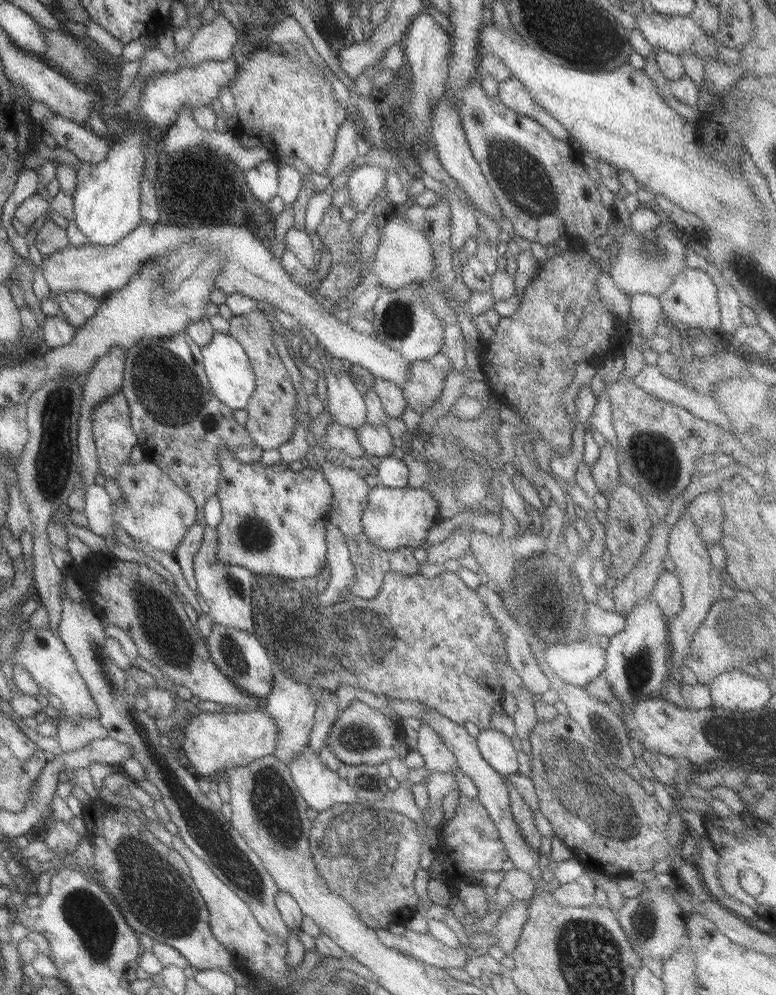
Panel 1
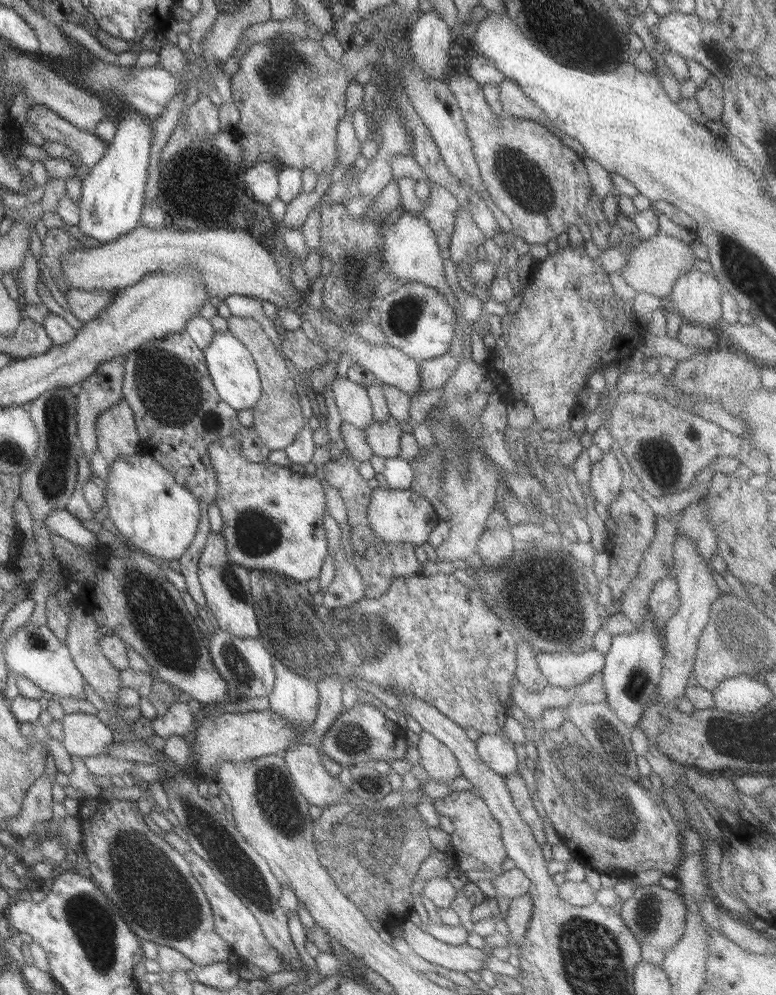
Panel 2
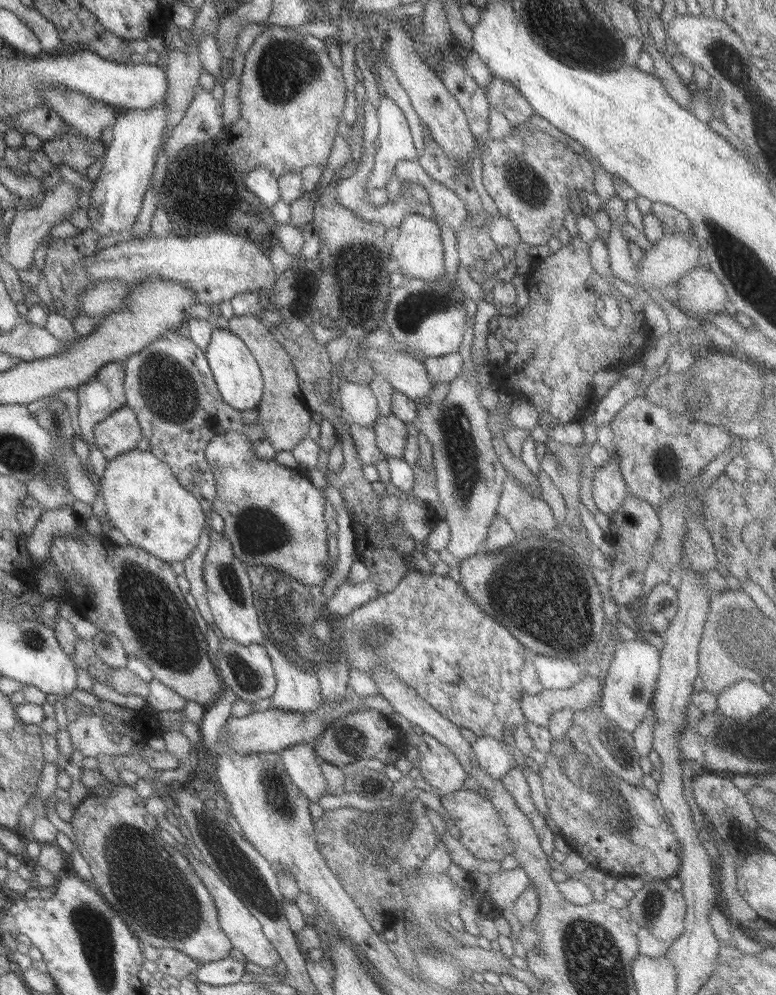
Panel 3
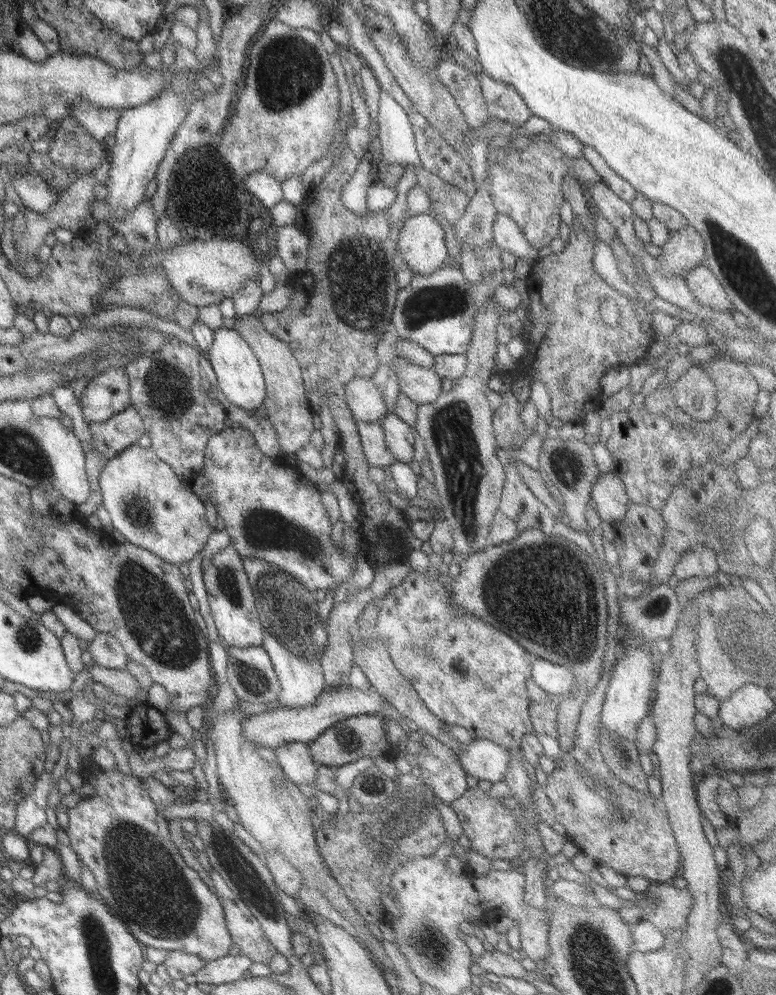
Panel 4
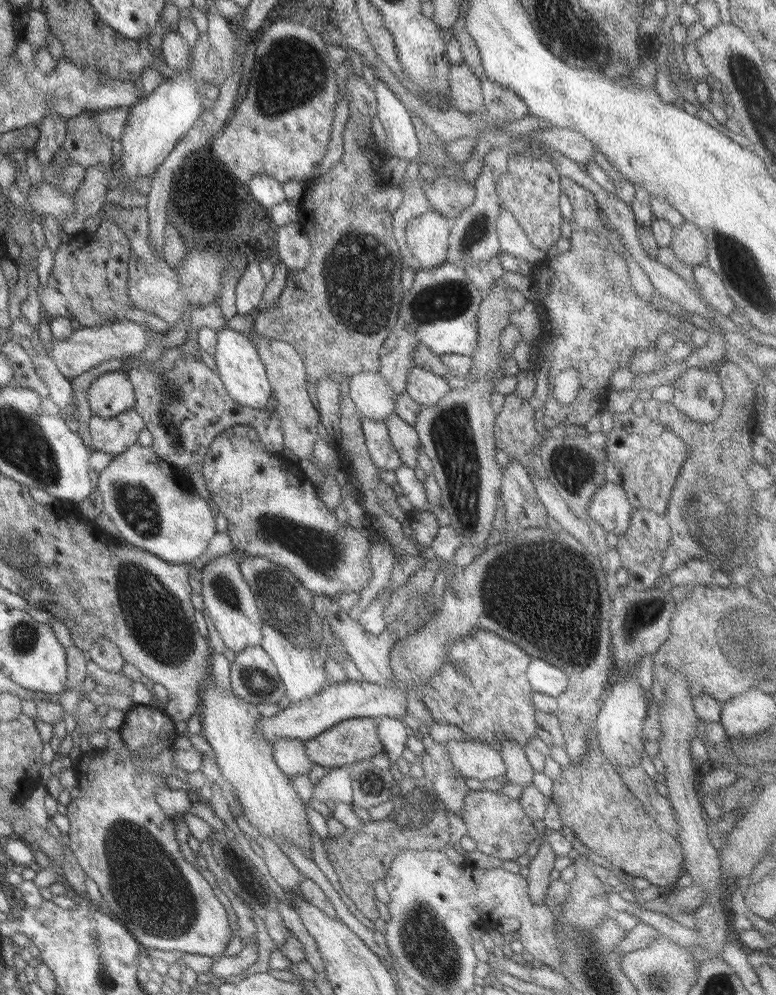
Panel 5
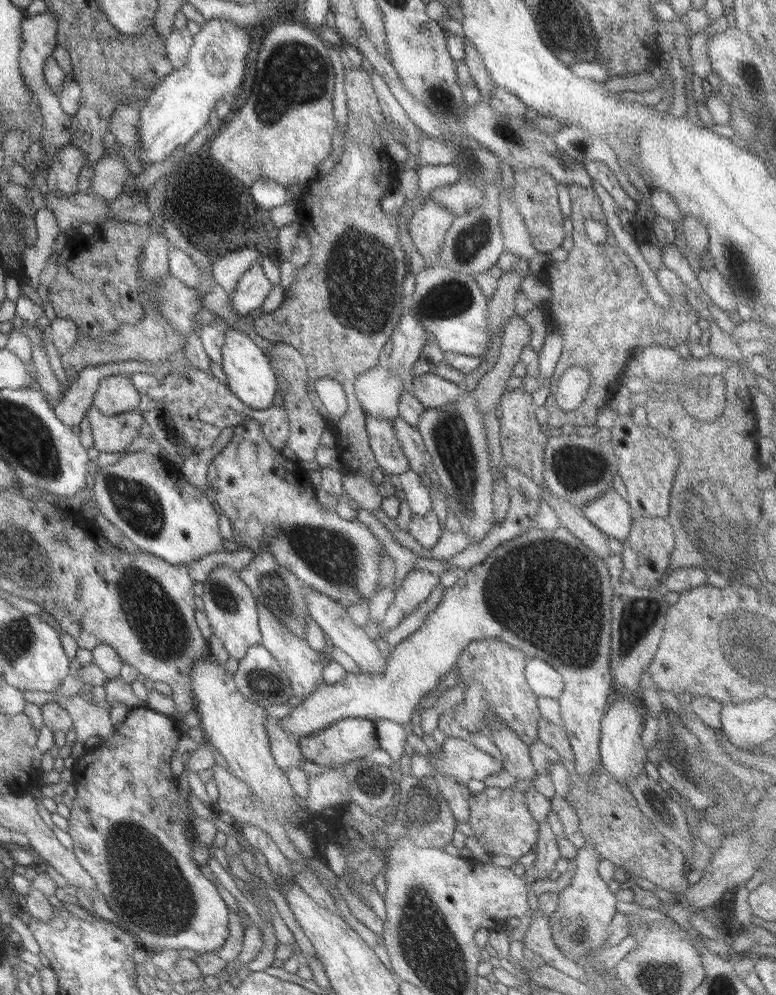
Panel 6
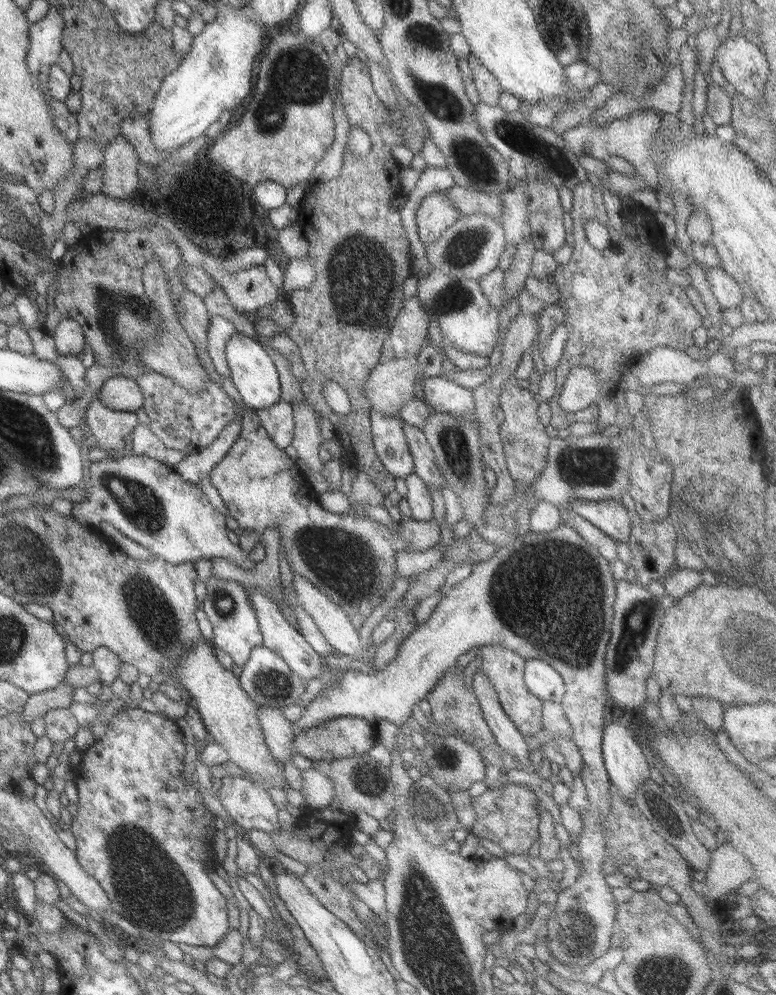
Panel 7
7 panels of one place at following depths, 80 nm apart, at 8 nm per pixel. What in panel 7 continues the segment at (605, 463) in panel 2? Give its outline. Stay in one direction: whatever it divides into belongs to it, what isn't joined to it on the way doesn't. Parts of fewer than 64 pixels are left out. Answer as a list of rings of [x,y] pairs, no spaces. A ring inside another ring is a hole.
[[[572,500],[566,506],[570,506],[577,516],[590,522],[614,541],[625,543],[628,541],[629,513],[620,500],[600,500],[599,502]]]

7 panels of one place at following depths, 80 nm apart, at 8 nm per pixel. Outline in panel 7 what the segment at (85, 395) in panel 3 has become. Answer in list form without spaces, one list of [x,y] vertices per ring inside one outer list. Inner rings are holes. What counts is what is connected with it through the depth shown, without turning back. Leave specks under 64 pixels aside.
[[[119,375],[106,378],[99,389],[99,402],[117,412],[134,412],[143,403],[142,394],[134,379]]]

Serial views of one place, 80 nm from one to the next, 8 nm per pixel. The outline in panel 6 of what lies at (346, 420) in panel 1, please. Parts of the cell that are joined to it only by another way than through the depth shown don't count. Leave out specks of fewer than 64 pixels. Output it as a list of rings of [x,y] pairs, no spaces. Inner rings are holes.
[[[381,363],[358,374],[353,381],[353,388],[354,398],[359,402],[366,416],[373,416],[379,420],[393,420],[398,417],[397,401],[405,390],[400,378],[397,375],[390,375],[390,372]]]

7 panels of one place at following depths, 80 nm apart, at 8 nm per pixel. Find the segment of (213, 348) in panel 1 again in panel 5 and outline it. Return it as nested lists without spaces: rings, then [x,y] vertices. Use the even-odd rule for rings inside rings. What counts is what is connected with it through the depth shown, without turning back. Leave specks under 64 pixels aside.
[[[228,327],[219,330],[215,336],[213,360],[217,367],[216,373],[233,402],[237,402],[237,405],[244,408],[264,410],[269,401],[271,387],[265,374],[265,367],[246,335],[234,332]]]

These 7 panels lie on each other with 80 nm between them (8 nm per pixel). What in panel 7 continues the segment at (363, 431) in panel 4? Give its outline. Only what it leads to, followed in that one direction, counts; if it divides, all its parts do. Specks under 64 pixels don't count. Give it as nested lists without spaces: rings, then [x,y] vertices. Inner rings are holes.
[[[370,412],[369,425],[372,446],[384,469],[394,478],[412,473],[412,458],[398,416],[383,416]]]

